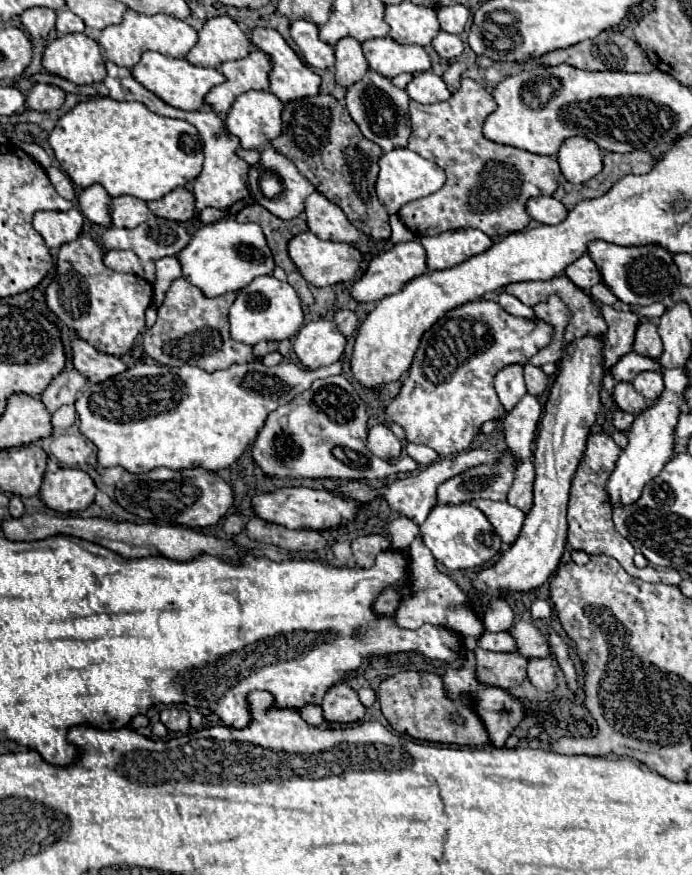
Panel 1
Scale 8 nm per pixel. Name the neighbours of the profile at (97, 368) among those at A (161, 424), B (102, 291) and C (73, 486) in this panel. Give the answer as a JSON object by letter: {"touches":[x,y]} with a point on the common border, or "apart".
{"A":{"touches":[108,378]},"B":{"touches":[97,349]},"C":"apart"}

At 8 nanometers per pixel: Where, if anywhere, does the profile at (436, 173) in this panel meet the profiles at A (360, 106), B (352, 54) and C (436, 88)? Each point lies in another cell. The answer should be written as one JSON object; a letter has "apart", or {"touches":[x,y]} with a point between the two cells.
{"A":{"touches":[394,148]},"B":"apart","C":"apart"}

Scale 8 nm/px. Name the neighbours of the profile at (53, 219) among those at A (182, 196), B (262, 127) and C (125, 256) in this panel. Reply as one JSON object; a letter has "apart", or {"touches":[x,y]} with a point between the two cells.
{"A":"apart","B":"apart","C":"apart"}

